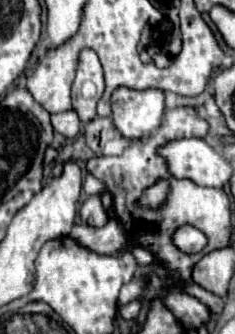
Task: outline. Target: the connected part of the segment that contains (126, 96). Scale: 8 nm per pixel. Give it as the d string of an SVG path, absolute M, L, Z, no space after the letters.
M117 88L111 96L113 124L129 140L139 140L159 126L163 116L161 90L129 90Z

